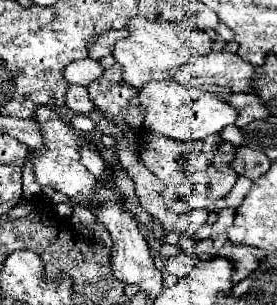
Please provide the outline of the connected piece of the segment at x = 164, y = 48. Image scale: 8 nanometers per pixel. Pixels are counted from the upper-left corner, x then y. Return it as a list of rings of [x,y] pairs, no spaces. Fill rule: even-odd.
[[[135,16],[133,20],[129,20],[127,32],[129,32],[127,38],[115,42],[113,58],[123,68],[123,80],[127,84],[131,84],[133,88],[143,88],[147,82],[153,82],[153,80],[171,80],[173,68],[179,68],[193,56],[201,56],[201,54],[205,56],[211,50],[209,34],[201,36],[203,32],[189,32],[189,30],[181,30],[179,26],[173,26],[173,24],[149,22],[141,16]],[[157,26],[163,28],[163,34],[161,32],[157,34]]]

